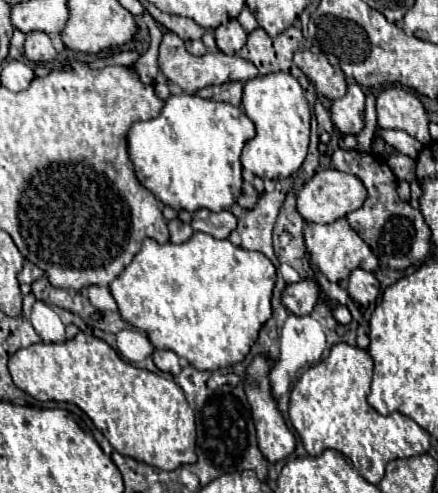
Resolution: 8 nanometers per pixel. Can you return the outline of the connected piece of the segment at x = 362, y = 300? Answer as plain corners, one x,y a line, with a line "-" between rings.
354,269
350,273
350,285
348,285
348,293
350,297
360,303
360,305
370,305
376,301
378,293
380,293
380,283
374,277
374,273
364,271
364,269

